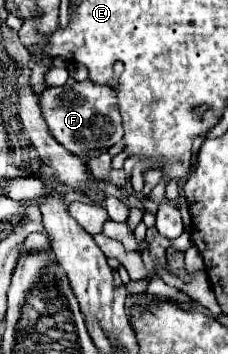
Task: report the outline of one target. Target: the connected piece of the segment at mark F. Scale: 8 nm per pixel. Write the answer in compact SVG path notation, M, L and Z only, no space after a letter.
M81 81L63 87L49 87L41 95L41 111L55 139L83 161L105 153L123 137L123 121L117 109L117 97L113 97L113 91L107 85Z

